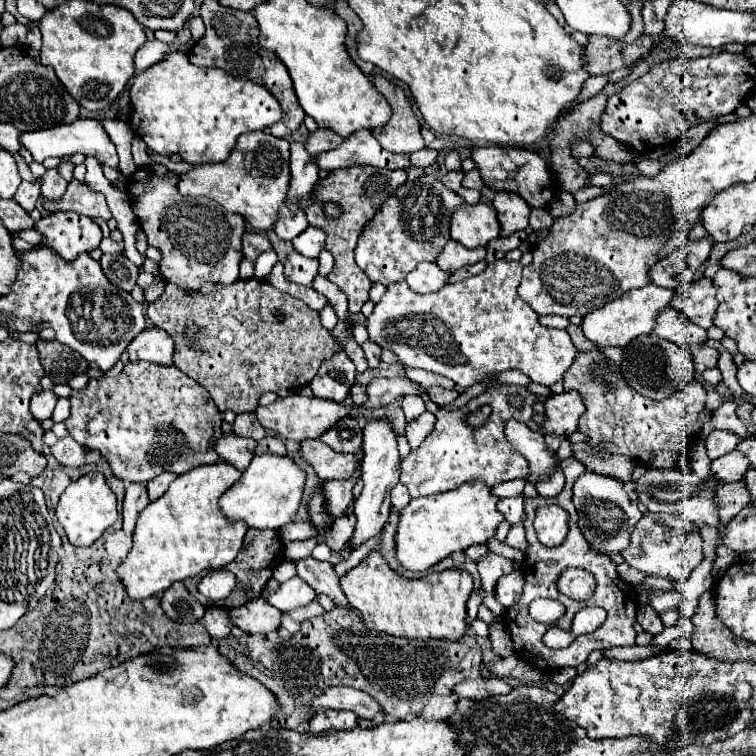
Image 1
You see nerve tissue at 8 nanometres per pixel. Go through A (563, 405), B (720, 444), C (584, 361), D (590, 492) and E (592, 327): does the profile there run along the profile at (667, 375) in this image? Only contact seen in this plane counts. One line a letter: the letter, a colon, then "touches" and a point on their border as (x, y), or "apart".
A: apart
B: apart
C: touches (646, 395)
D: apart
E: touches (637, 337)

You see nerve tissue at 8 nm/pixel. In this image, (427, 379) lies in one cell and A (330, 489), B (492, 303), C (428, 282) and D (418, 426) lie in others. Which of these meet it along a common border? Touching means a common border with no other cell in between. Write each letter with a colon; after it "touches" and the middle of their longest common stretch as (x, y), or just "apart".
A: apart
B: touches (432, 373)
C: apart
D: apart

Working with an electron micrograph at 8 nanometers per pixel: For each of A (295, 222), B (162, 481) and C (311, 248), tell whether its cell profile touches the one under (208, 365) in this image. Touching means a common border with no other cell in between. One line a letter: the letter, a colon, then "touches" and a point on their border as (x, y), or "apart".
A: apart
B: apart
C: apart

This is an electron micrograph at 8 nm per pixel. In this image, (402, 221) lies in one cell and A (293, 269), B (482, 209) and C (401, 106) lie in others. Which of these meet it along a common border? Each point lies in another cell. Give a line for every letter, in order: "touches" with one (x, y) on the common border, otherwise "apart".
A: apart
B: touches (450, 220)
C: apart

